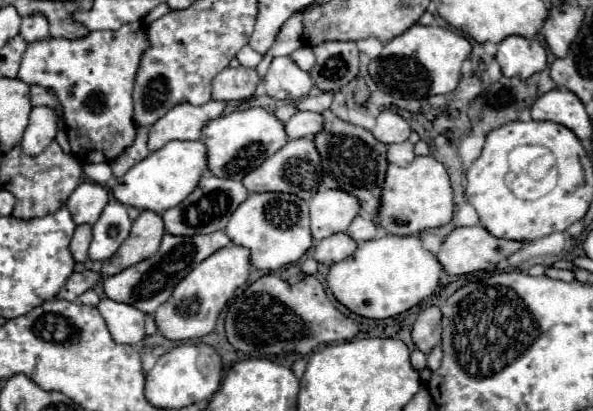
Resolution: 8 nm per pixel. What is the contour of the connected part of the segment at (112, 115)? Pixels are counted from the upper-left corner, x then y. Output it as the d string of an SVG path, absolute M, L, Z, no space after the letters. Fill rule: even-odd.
M137 20L123 24L123 28L115 32L91 32L79 40L51 38L27 46L17 78L43 86L57 96L65 112L71 152L79 162L111 162L133 144L137 126L133 122L131 92L147 44L145 24Z

